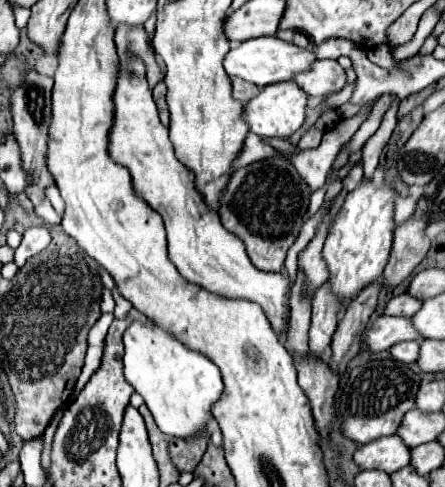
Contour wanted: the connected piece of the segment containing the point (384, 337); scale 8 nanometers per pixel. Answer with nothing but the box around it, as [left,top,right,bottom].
[367,316,423,352]

